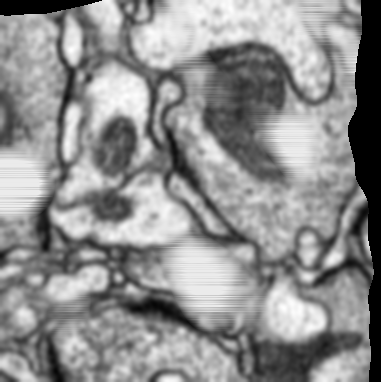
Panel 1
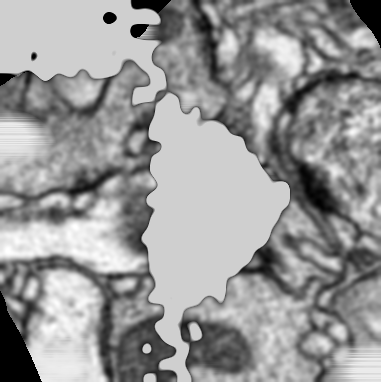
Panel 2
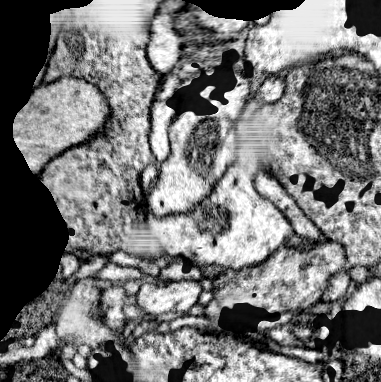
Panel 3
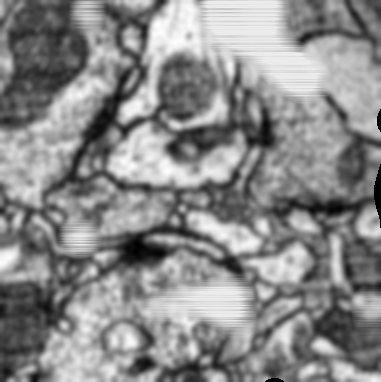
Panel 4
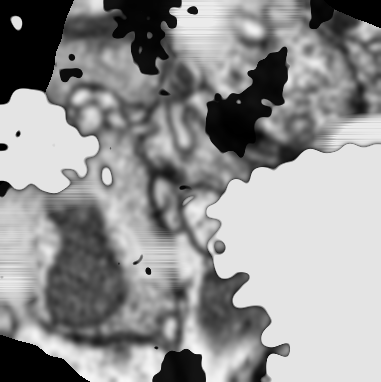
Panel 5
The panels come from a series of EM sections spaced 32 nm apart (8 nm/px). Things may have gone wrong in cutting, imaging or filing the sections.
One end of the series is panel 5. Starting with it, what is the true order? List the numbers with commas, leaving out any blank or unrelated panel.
5, 2, 4, 1, 3

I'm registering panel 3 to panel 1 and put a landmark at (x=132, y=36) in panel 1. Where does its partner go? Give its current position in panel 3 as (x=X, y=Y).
(x=251, y=38)

